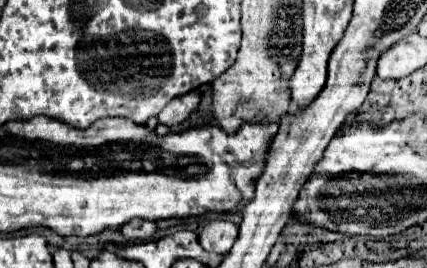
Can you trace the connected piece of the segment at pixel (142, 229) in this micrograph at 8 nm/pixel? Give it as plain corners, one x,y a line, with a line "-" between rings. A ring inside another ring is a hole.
141,218
121,226
125,240
151,240
155,230
157,230
157,224
153,220
141,220

